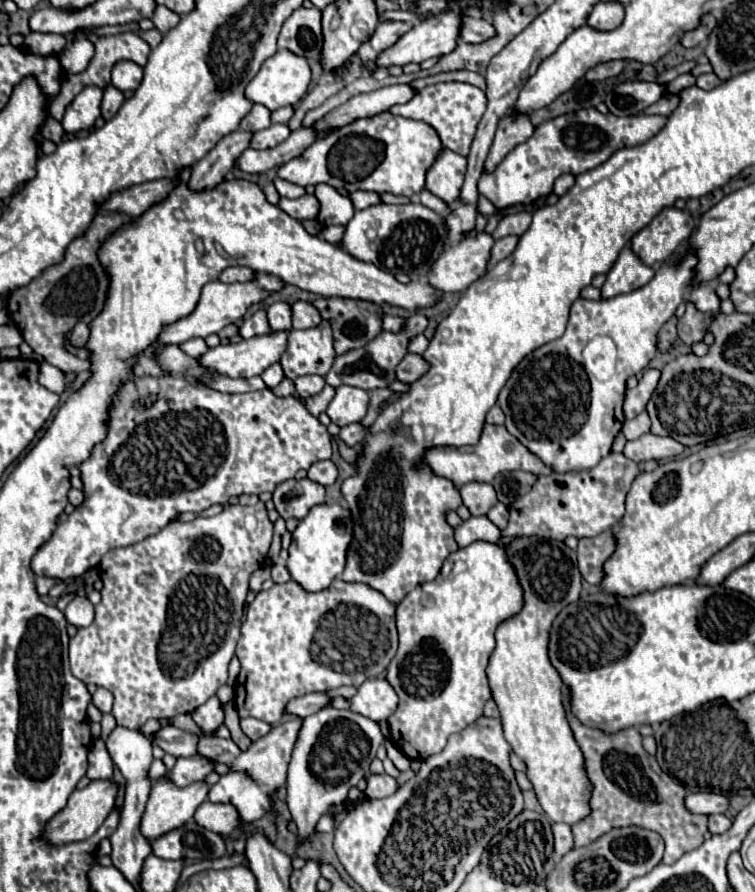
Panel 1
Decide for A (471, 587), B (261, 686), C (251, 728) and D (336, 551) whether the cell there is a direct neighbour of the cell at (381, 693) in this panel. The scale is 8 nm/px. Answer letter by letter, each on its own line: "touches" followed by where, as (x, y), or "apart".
A: touches (396, 695)
B: touches (369, 679)
C: apart
D: apart

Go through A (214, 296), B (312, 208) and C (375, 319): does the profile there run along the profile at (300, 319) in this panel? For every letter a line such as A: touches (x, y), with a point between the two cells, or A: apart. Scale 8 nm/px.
A: apart
B: apart
C: touches (317, 309)

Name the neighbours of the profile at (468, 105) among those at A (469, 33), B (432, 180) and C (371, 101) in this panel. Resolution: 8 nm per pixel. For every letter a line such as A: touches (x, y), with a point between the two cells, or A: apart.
A: apart
B: touches (454, 151)
C: touches (403, 103)

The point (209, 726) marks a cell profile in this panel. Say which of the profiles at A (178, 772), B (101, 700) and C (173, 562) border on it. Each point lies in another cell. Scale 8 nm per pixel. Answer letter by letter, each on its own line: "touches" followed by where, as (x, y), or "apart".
A: apart
B: apart
C: touches (202, 703)

